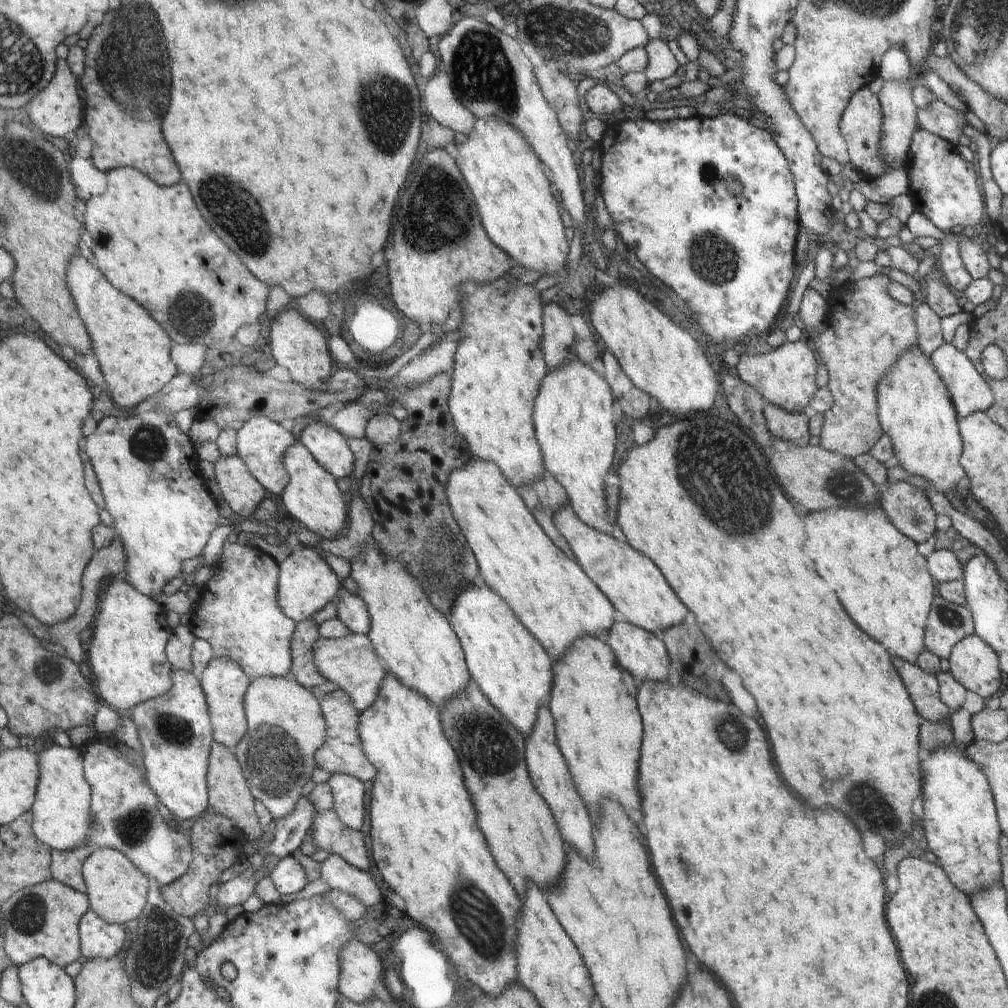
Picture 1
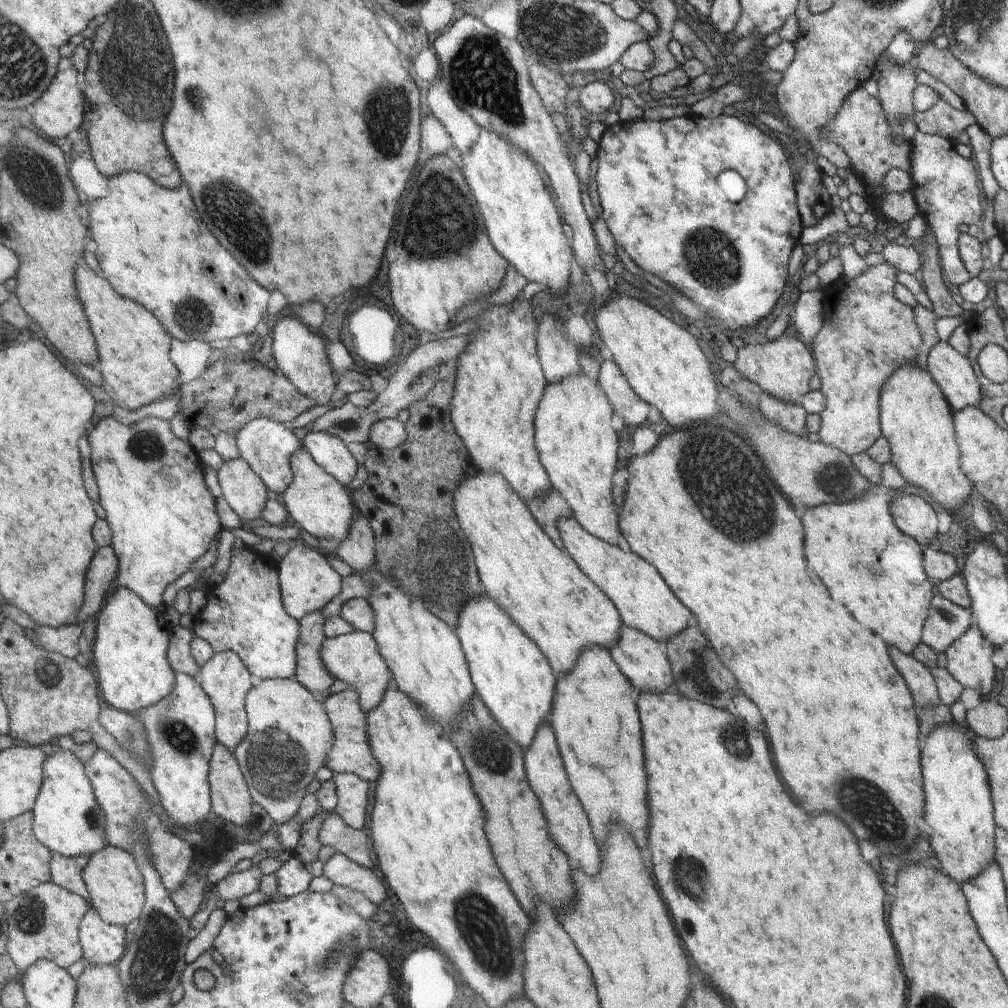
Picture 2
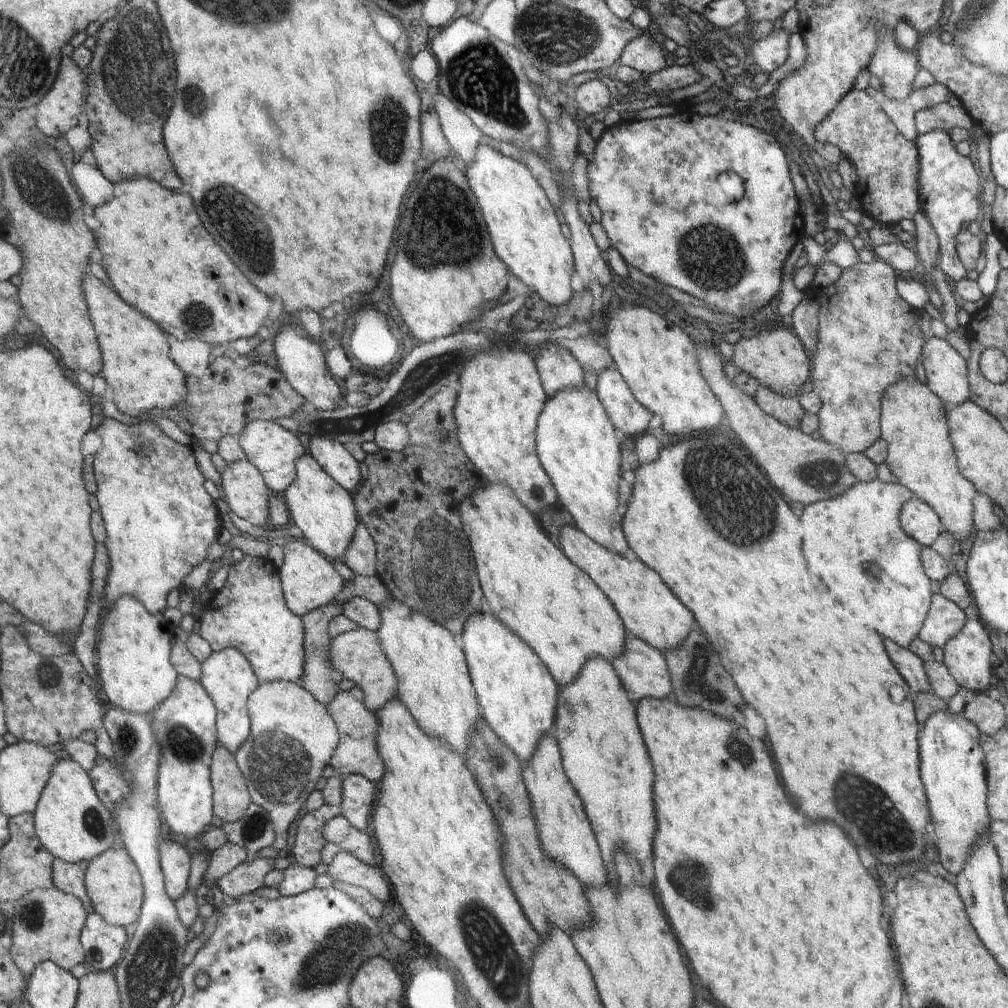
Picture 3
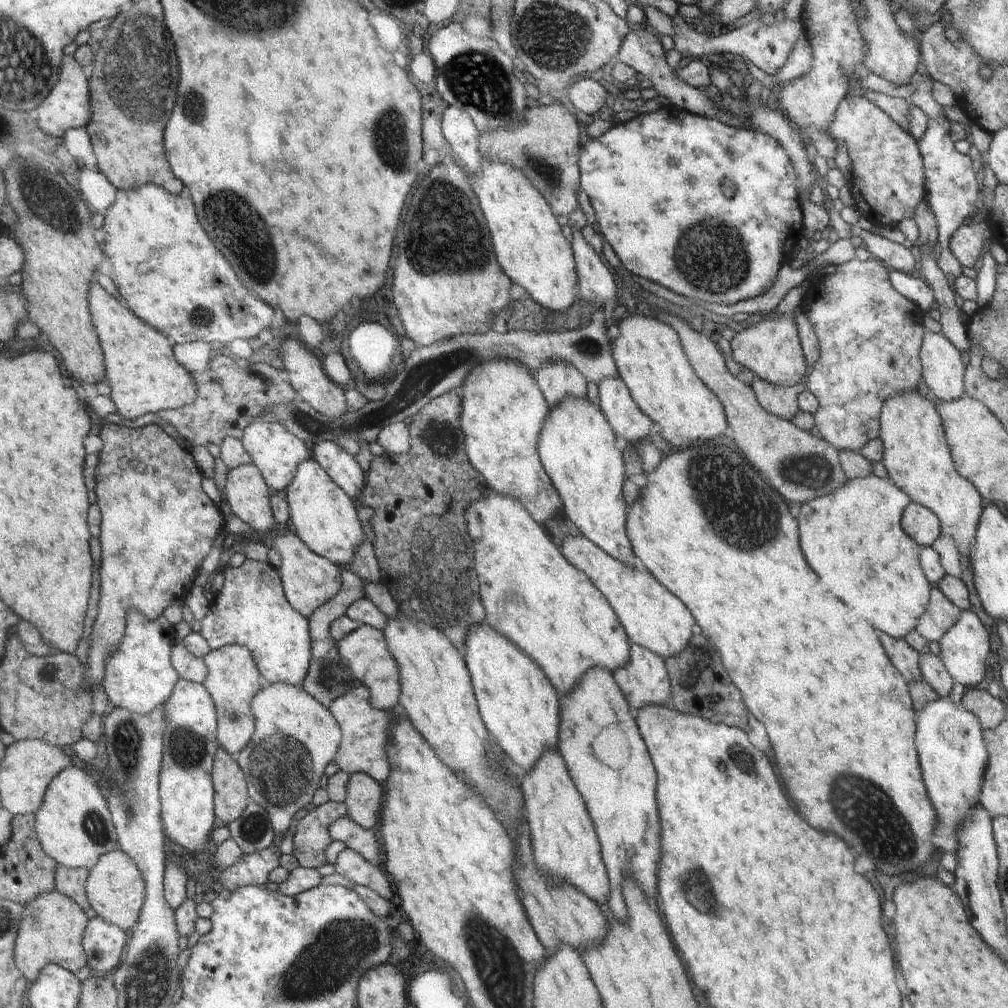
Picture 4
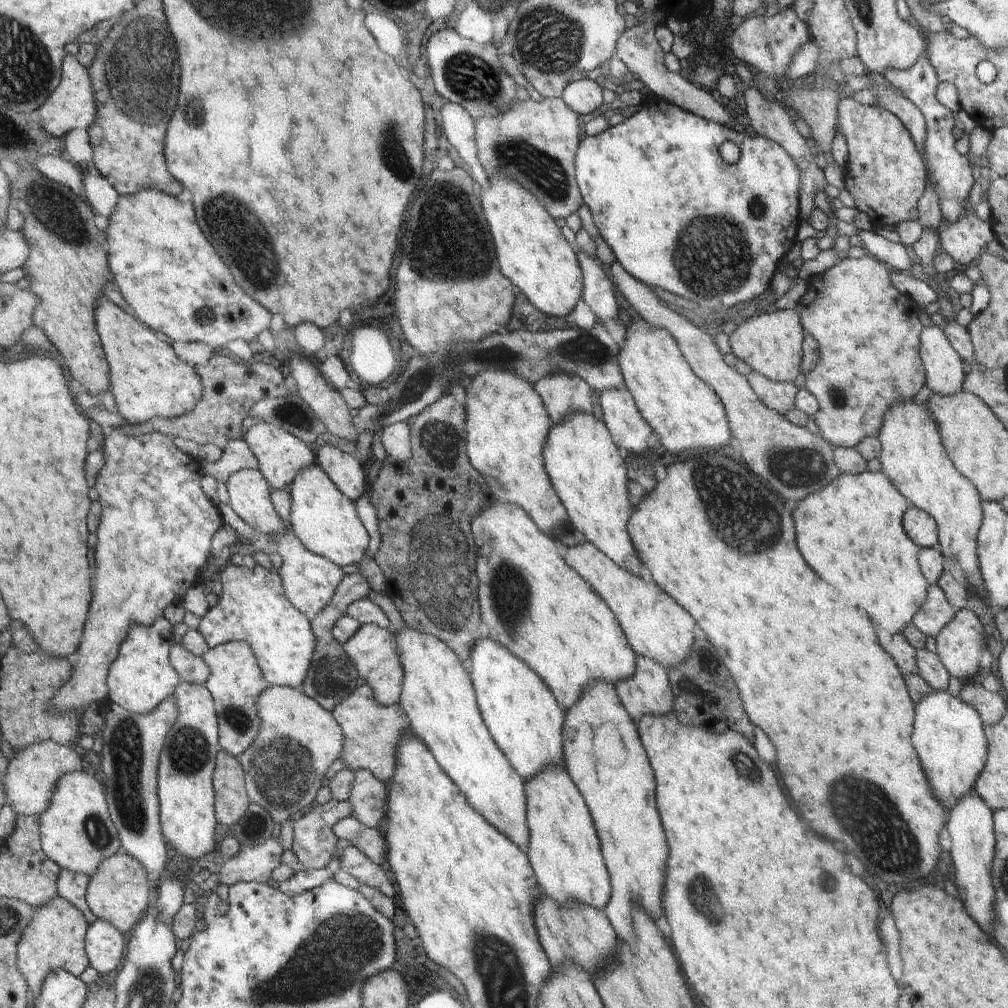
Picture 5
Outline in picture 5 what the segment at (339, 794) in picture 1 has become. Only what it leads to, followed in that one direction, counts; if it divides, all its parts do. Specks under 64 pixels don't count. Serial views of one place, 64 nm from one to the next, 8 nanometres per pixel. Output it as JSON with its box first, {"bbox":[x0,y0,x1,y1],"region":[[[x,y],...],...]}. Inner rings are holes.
{"bbox":[348,769,386,828],"region":[[[368,769],[354,771],[355,782],[348,798],[353,807],[353,815],[371,828],[379,828],[386,816],[384,786]]]}

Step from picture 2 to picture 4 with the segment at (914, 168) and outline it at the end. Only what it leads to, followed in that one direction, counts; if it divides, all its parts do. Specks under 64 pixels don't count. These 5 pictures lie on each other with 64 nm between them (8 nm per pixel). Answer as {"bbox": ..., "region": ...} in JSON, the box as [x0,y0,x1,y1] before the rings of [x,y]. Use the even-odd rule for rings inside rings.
{"bbox":[909,60,979,277],"region":[[[920,60],[916,73],[909,79],[909,82],[916,87],[914,94],[910,97],[913,104],[922,109],[927,117],[927,130],[922,138],[917,141],[917,144],[920,146],[921,157],[924,158],[926,173],[927,194],[924,200],[929,203],[938,228],[937,266],[944,275],[952,274],[952,276],[958,277],[966,271],[949,250],[949,241],[966,218],[974,218],[972,217],[972,214],[976,212],[974,202],[979,200],[976,174],[972,170],[970,156],[964,158],[962,154],[958,154],[954,150],[954,142],[950,138],[950,122],[946,120],[944,108],[938,104],[931,93],[934,88],[934,80],[929,76],[927,66],[923,64],[922,60]]]}

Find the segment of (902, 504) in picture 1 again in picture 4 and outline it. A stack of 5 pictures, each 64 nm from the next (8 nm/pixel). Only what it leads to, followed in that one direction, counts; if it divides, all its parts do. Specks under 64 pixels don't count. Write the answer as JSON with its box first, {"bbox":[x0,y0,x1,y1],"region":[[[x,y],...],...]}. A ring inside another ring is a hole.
{"bbox":[902,502,940,547],"region":[[[913,502],[906,508],[902,524],[908,536],[919,546],[931,547],[932,542],[940,536],[938,518],[929,509]]]}

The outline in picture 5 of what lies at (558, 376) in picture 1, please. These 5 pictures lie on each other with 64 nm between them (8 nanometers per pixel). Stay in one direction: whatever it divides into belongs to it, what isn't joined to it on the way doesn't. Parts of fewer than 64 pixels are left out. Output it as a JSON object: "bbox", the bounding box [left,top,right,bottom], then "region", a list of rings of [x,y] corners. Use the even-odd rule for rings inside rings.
{"bbox":[545,413,645,576],"region":[[[571,413],[562,423],[552,424],[552,427],[554,436],[550,436],[550,448],[546,448],[545,468],[550,468],[549,476],[554,476],[553,488],[558,488],[557,496],[562,496],[562,505],[566,504],[566,508],[570,508],[569,520],[574,520],[573,528],[583,534],[592,545],[596,545],[616,565],[633,576],[640,576],[640,567],[643,566],[644,571],[645,568],[629,532],[630,520],[634,513],[630,507],[626,464],[620,458],[609,430],[593,414],[585,413]]]}

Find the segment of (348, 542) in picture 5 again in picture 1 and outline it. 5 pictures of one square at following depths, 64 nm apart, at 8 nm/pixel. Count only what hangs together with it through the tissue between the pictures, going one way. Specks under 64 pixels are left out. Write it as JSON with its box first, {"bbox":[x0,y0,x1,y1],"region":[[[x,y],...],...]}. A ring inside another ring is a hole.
{"bbox":[282,441,346,540],"region":[[[300,441],[294,442],[282,460],[289,480],[286,490],[282,494],[285,512],[293,520],[298,520],[302,526],[308,528],[310,532],[334,540],[342,532],[342,526],[346,524],[346,502],[344,494],[338,488],[338,482],[327,469],[318,464],[317,459]]]}

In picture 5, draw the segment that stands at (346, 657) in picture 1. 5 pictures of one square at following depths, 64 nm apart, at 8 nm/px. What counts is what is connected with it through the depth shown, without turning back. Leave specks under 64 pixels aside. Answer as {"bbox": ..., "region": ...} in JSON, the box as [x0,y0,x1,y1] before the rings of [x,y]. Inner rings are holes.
{"bbox":[342,623,405,706],"region":[[[365,623],[346,645],[342,646],[346,648],[347,655],[357,666],[360,678],[372,686],[375,699],[385,706],[399,705],[404,688],[405,670],[402,658],[398,656],[392,629],[381,628],[375,623]]]}

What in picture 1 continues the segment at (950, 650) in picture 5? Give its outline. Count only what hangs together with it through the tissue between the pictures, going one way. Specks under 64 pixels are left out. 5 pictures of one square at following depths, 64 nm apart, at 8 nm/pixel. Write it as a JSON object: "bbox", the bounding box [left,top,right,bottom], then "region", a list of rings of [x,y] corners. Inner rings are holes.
{"bbox":[948,632,1000,700],"region":[[[975,632],[966,636],[948,658],[950,673],[966,690],[976,692],[985,700],[1000,686],[1000,670],[994,650]]]}

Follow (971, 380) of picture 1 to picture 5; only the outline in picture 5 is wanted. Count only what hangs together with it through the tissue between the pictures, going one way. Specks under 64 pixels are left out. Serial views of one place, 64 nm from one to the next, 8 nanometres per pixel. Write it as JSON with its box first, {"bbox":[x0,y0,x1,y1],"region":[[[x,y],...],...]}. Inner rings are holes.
{"bbox":[920,326,964,395],"region":[[[926,326],[920,338],[929,389],[940,395],[962,391],[964,366],[946,333],[940,327]]]}

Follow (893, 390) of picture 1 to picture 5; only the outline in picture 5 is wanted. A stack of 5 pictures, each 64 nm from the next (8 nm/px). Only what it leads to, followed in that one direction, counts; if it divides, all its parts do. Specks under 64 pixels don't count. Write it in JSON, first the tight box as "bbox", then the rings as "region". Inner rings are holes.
{"bbox":[878,401,986,600],"region":[[[912,401],[895,403],[886,412],[878,438],[881,472],[890,476],[890,481],[911,506],[933,517],[938,524],[939,550],[944,560],[957,559],[966,581],[986,600],[976,542],[984,520],[984,506],[976,486],[956,470],[944,452],[944,442],[931,413],[924,404],[918,406]]]}

